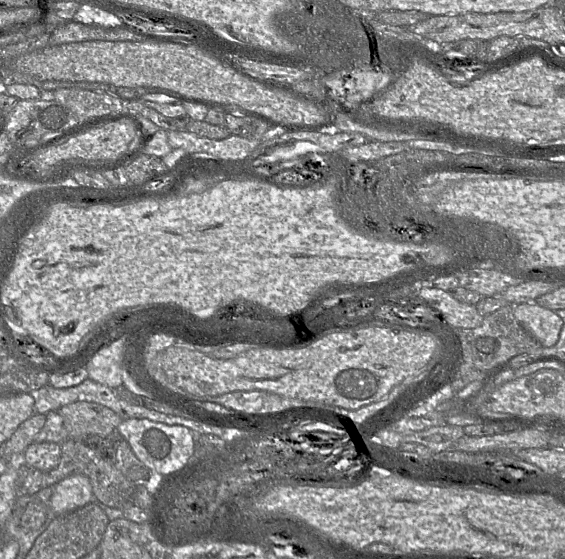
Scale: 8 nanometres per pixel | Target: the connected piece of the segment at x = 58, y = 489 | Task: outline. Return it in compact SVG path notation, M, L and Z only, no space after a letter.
M74 474L53 485L50 508L55 515L62 515L96 501L89 478Z

